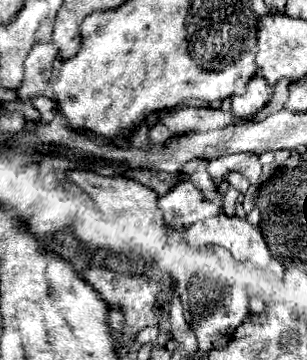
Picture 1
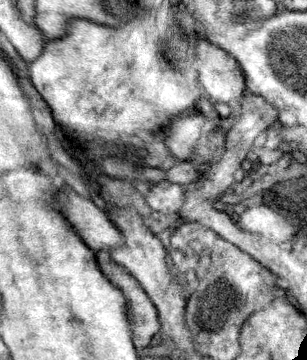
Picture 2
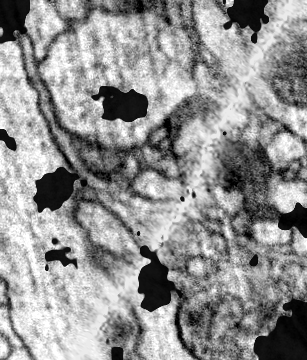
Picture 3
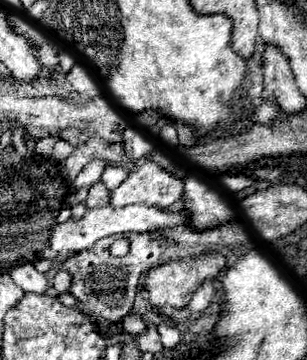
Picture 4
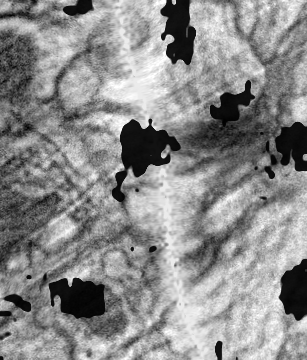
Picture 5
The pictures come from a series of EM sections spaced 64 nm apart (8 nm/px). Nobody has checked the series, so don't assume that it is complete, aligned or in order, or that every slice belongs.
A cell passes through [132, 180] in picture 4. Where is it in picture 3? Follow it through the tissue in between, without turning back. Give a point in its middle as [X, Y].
[150, 184]

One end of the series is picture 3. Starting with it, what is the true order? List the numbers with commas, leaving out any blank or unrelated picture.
3, 2, 5, 1, 4

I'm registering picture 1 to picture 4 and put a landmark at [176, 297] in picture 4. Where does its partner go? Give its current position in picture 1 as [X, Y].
[139, 314]

